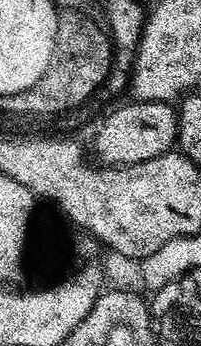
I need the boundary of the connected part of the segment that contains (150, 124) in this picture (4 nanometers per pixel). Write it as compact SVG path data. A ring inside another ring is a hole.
M140 100L129 102L123 108L110 112L106 121L98 128L94 136L94 152L101 163L106 166L121 166L124 164L139 164L148 162L148 158L156 158L160 154L171 151L178 142L178 114L173 103L165 100Z

